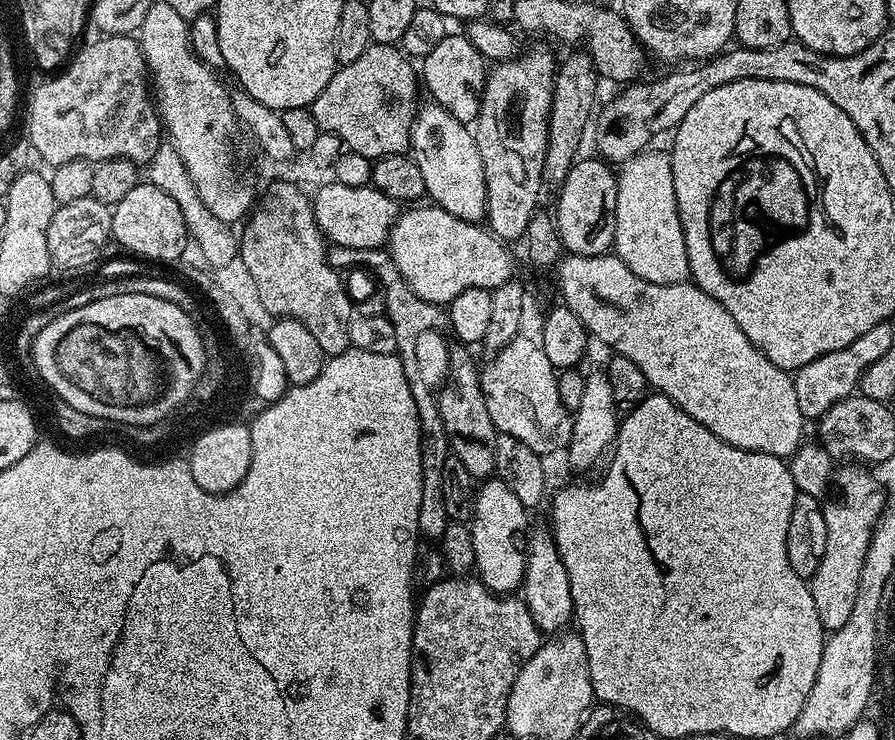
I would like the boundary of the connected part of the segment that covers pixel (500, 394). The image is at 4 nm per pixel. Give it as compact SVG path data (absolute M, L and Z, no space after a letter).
M520 334L509 342L505 348L491 357L488 365L480 368L480 385L486 398L486 410L490 410L490 418L494 422L497 433L504 433L518 441L524 442L536 453L559 452L567 449L572 433L573 413L564 408L558 396L557 369L552 367L550 358L546 358L544 349L535 339L527 340Z

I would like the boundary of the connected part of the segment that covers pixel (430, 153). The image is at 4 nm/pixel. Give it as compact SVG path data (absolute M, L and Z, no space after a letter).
M432 102L429 105L429 108L421 107L417 111L410 145L410 155L418 170L422 170L422 182L426 182L427 199L435 207L454 214L454 218L483 221L486 216L486 178L473 129L458 122L454 114L439 104Z

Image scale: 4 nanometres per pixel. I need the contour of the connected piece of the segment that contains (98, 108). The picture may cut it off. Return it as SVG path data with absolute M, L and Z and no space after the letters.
M101 35L96 39L100 40L86 45L80 53L77 51L67 61L63 71L48 78L44 87L37 92L34 101L26 104L26 139L31 144L33 153L37 157L40 155L48 166L75 160L129 160L138 166L147 165L162 143L162 125L153 93L150 91L149 71L144 61L143 50L140 48L140 41L131 35Z

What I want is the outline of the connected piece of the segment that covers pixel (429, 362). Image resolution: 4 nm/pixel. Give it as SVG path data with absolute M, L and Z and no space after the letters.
M331 245L328 248L330 266L337 270L344 268L369 268L376 275L378 290L384 296L384 310L394 322L394 334L398 337L396 351L402 366L406 370L406 382L410 382L410 394L414 394L414 402L418 406L420 419L420 453L422 454L422 506L418 506L418 526L421 537L439 541L446 530L449 519L446 505L442 498L442 466L450 454L448 436L444 433L442 414L438 393L448 379L449 341L436 336L436 332L445 331L446 312L434 302L426 302L426 298L418 298L414 290L402 278L402 270L392 261L391 252L384 248L351 248L350 246Z

